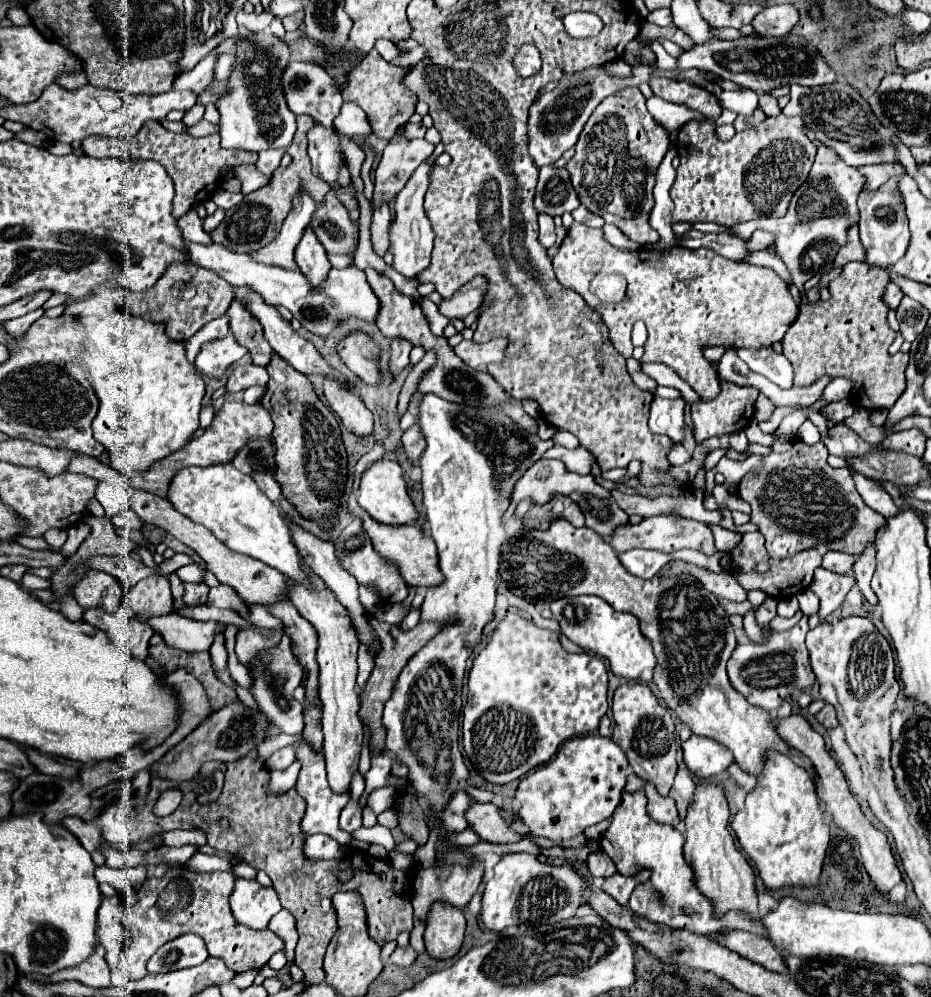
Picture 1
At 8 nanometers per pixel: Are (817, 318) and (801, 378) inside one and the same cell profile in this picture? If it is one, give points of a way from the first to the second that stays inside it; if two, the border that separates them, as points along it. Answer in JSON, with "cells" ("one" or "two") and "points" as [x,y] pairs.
{"cells":"one","points":[[811,349]]}

